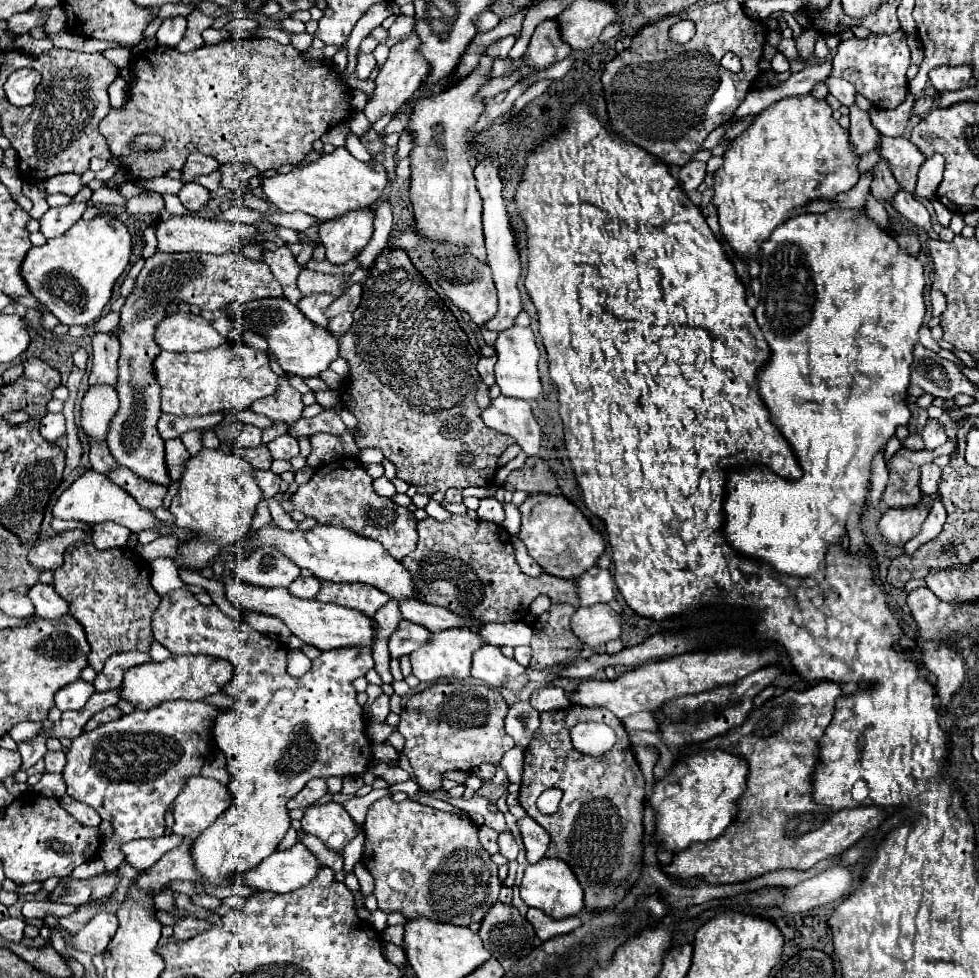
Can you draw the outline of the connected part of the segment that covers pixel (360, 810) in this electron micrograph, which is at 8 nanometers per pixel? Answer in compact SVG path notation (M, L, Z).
M384 788L384 790L372 790L368 796L362 796L362 798L358 798L356 802L344 802L344 808L346 808L346 812L352 816L352 820L356 822L356 826L362 830L362 826L364 826L364 820L366 820L366 812L368 812L368 808L372 806L372 802L376 802L376 800L380 800L380 798L384 798L388 794L388 790Z

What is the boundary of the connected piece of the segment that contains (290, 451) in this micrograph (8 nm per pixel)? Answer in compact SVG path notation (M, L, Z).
M282 434L268 444L268 450L274 460L292 460L298 456L298 440L290 434Z

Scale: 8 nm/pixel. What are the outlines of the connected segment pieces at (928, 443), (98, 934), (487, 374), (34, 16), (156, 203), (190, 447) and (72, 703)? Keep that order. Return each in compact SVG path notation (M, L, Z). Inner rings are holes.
M928 420L928 424L920 432L920 436L924 440L924 450L934 450L948 440L946 434L944 434L944 428L936 420Z
M100 912L94 918L88 920L86 926L82 926L74 936L72 936L72 946L80 952L86 952L90 956L100 954L106 950L108 942L112 940L114 932L118 928L118 918L116 914Z
M496 356L480 358L480 362L478 362L478 372L488 386L494 386L494 364L496 364Z
M26 10L26 12L22 12L22 14L10 16L6 22L8 22L8 32L20 36L20 34L26 34L26 32L30 32L34 26L40 24L40 12L36 12L36 10Z
M144 190L140 196L132 196L126 204L130 214L160 213L164 209L164 199L158 192Z
M190 430L190 432L182 434L182 436L180 436L180 440L184 442L184 446L186 446L186 450L188 450L190 454L196 454L196 452L202 448L200 432L196 432L196 430Z
M78 678L76 682L60 688L54 694L54 702L62 712L66 712L66 710L82 710L84 704L88 702L88 698L92 696L92 692L94 692L94 686L90 682L84 682L82 678Z

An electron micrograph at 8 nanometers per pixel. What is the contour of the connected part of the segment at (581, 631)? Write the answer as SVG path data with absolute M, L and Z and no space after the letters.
M608 604L578 608L570 618L570 628L586 646L602 646L610 640L616 640L622 632L620 614L616 614Z

